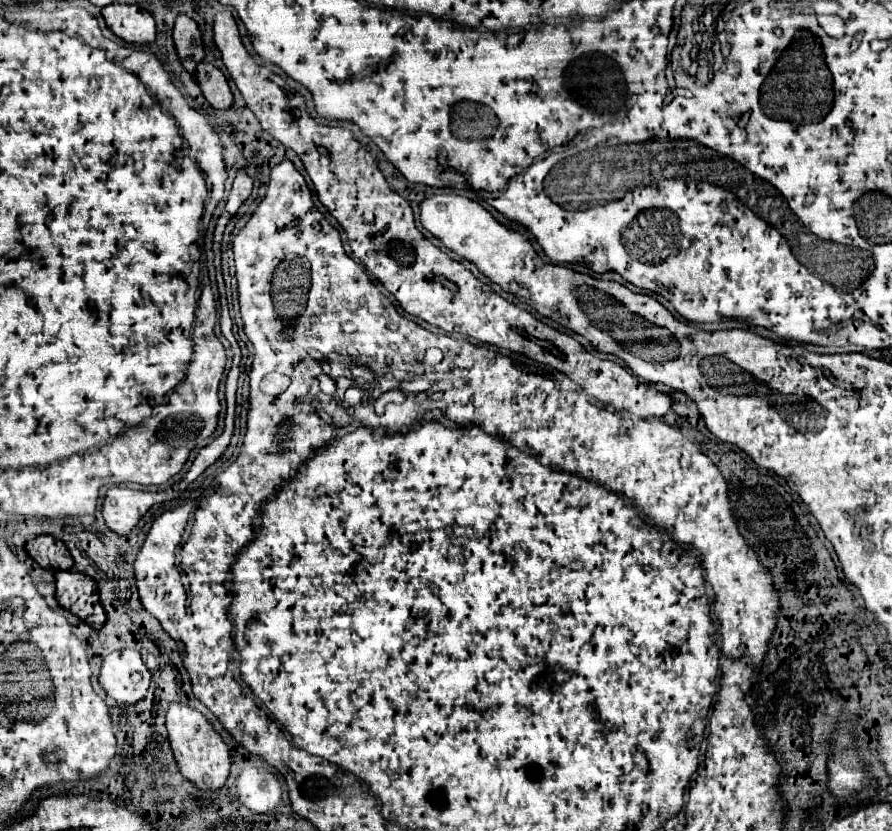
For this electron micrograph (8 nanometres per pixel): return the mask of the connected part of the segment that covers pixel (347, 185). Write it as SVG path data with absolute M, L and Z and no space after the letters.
M229 10L217 12L213 32L223 64L243 94L249 110L259 118L261 128L283 146L299 154L315 184L317 198L347 232L353 256L361 260L363 266L397 298L407 314L417 316L445 332L459 332L483 344L519 352L535 362L553 366L577 382L587 394L605 404L613 404L617 410L627 410L639 418L667 414L673 404L673 398L667 392L645 386L617 362L601 360L589 354L577 340L539 322L527 310L507 302L493 292L491 286L477 280L463 264L451 260L445 252L423 238L415 226L409 202L389 188L371 154L353 138L349 130L339 126L321 126L311 116L295 118L289 114L293 108L291 100L287 98L285 90L273 82L273 72L259 66L245 50L237 22Z

